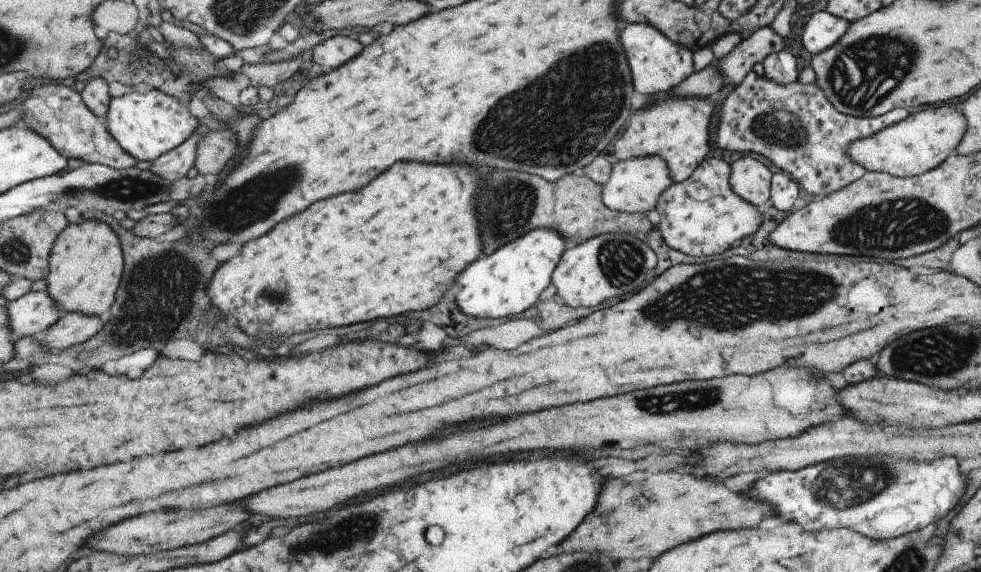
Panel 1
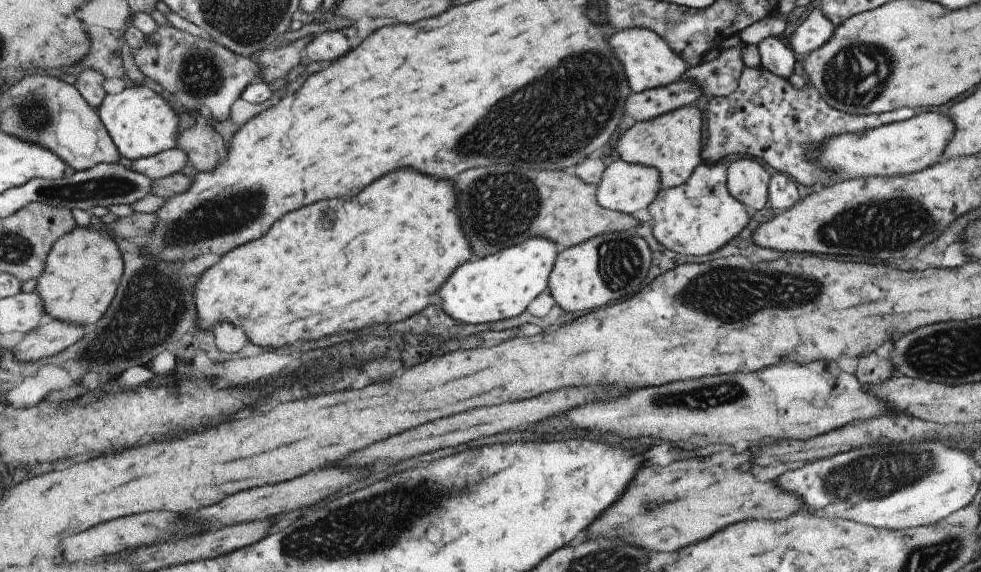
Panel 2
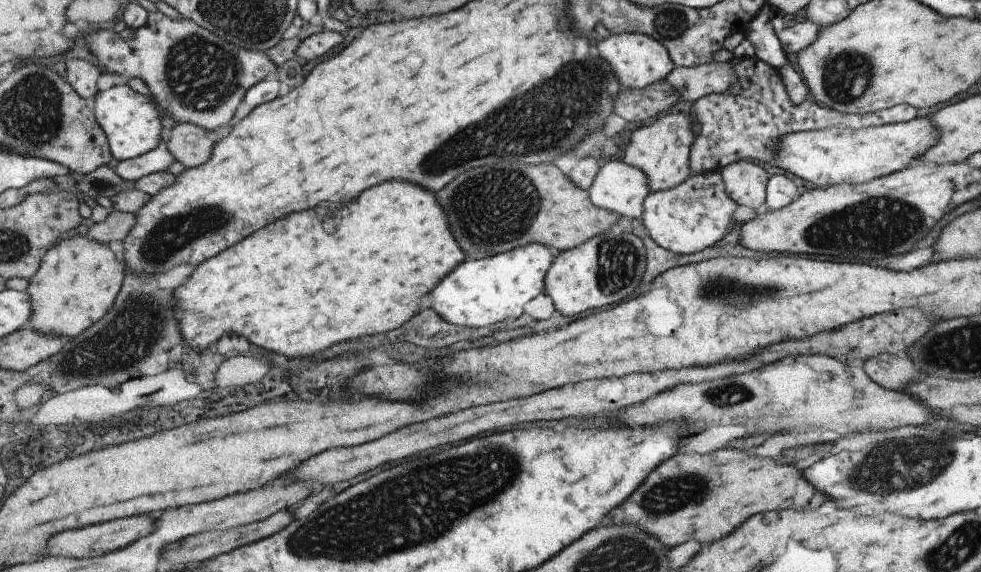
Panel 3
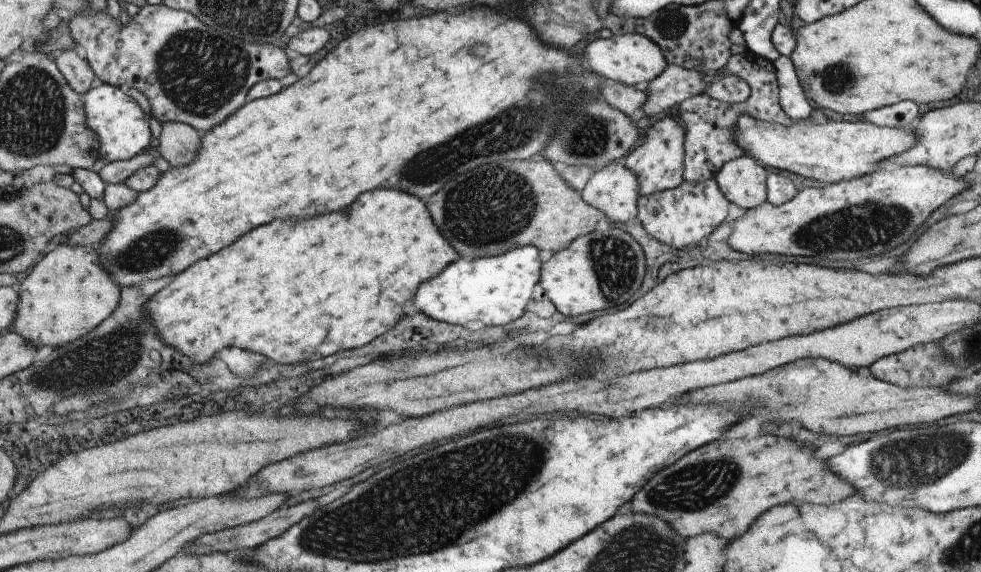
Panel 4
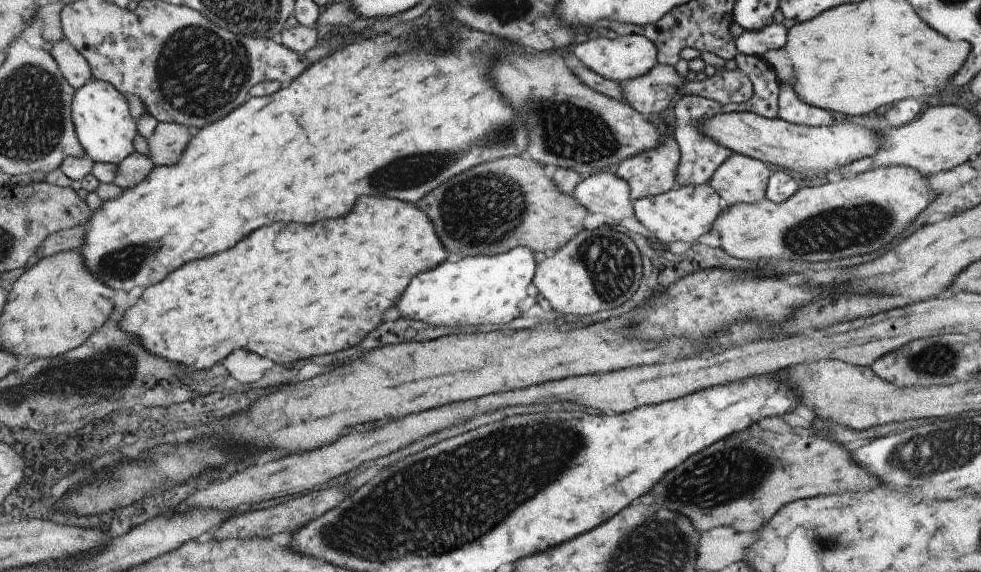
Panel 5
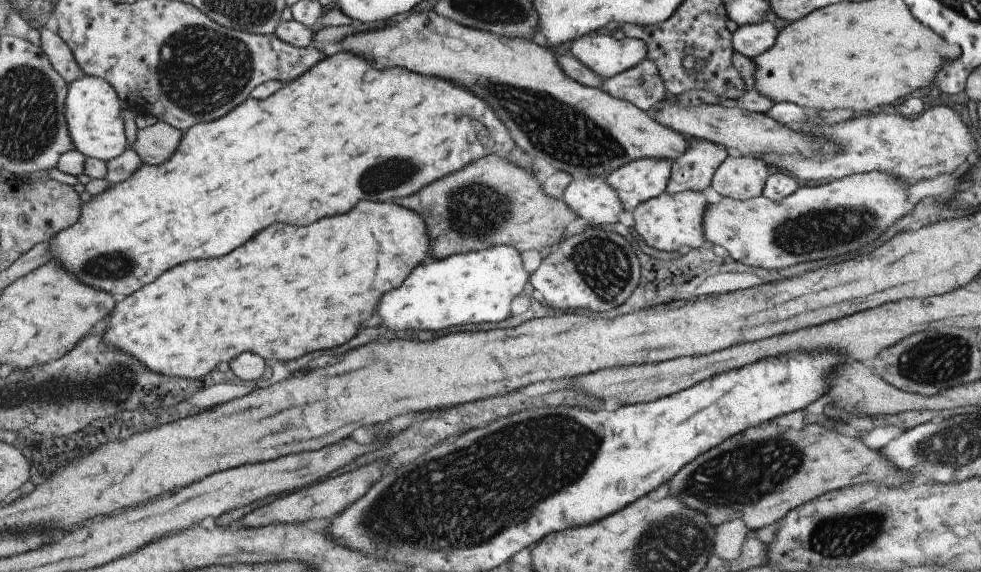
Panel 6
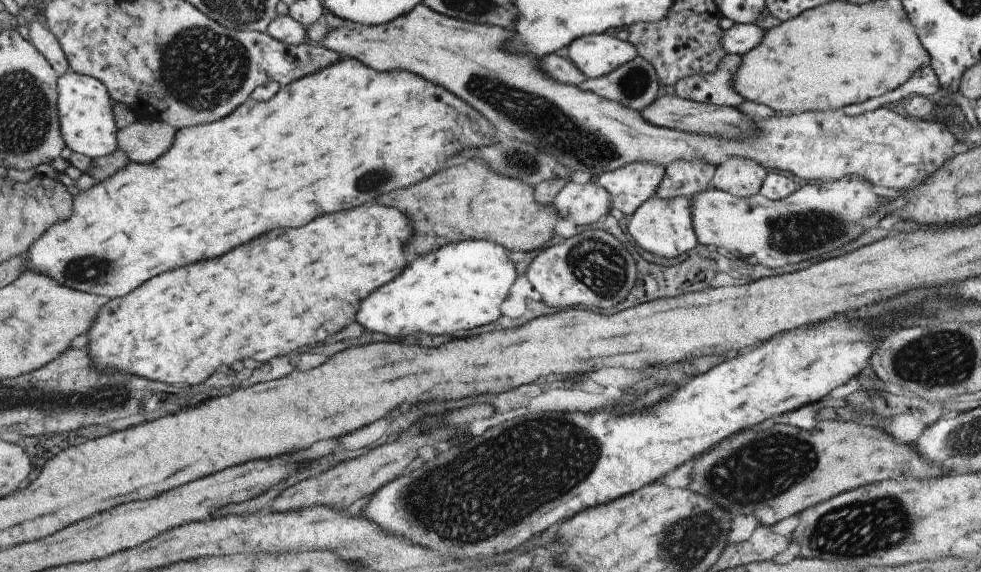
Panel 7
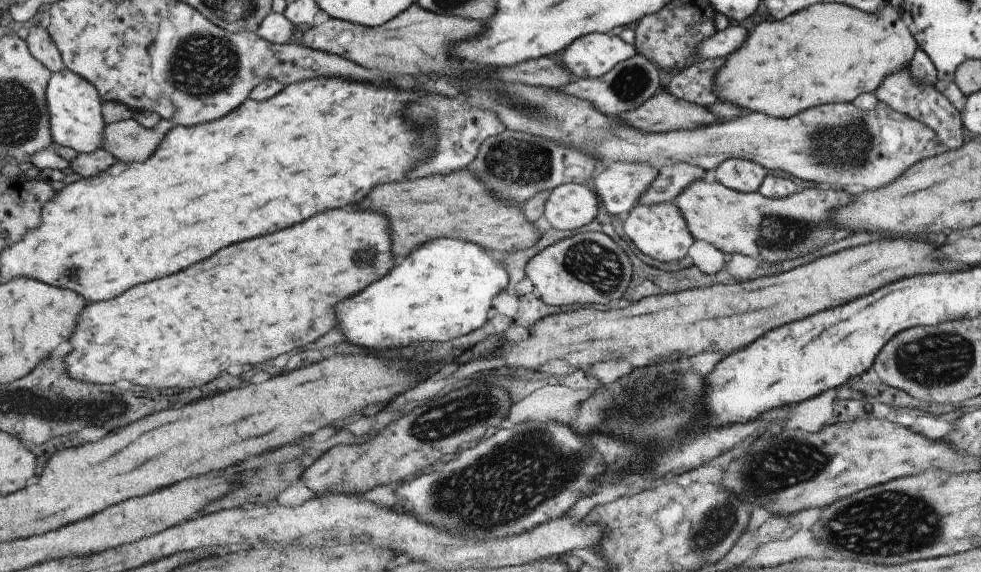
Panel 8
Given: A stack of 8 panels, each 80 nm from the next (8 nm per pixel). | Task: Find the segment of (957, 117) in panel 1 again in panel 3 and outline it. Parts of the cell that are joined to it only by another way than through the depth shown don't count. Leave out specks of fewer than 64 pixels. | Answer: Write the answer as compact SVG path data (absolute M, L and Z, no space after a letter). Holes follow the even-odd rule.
M928 116L907 122L842 129L831 127L816 131L789 133L782 137L776 149L776 160L771 164L807 180L816 188L837 183L862 183L908 167L930 149L940 137L940 130Z

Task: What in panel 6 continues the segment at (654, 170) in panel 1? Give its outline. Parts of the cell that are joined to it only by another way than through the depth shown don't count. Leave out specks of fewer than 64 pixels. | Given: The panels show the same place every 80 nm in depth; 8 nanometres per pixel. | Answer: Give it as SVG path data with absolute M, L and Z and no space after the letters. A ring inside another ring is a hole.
M605 176L572 180L565 187L561 200L577 218L595 227L617 223L617 214L623 211L617 191L607 184Z

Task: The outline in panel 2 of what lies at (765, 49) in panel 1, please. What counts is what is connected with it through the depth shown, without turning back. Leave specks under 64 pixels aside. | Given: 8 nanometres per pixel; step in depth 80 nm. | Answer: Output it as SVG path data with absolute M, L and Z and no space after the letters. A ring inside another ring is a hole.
M739 43L731 48L723 49L716 58L713 58L709 62L703 62L688 68L683 79L689 79L702 86L702 95L705 96L706 94L711 94L713 97L724 97L731 94L736 89L738 78L744 67L743 61L741 61L741 52L739 51L743 45L745 44Z

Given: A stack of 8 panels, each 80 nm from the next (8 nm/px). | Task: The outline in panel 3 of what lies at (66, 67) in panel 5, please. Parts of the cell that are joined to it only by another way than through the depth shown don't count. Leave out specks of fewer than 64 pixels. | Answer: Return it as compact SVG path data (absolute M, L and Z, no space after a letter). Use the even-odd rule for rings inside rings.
M83 59L68 61L68 68L63 72L71 86L74 86L74 89L83 98L91 102L100 93L97 84L99 84L102 73L102 70L95 63Z

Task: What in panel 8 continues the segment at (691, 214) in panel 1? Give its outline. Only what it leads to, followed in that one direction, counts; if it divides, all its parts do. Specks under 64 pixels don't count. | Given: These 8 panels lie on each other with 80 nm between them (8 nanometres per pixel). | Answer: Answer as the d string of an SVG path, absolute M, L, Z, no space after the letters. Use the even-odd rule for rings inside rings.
M673 201L658 205L635 205L622 218L624 232L637 250L659 262L675 262L683 258L687 254L687 248L693 244L693 237Z

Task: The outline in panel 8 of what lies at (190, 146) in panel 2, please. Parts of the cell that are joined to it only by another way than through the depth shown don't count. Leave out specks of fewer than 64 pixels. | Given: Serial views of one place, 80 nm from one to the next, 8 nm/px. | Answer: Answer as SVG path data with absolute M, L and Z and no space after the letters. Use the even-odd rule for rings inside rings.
M132 118L118 123L111 123L106 126L104 148L115 154L115 158L121 160L121 162L143 162L143 160L149 158L149 154L153 154L153 150L163 140L164 134L174 127L175 123L164 118L161 118L154 127L149 128L142 127L141 124L137 124Z

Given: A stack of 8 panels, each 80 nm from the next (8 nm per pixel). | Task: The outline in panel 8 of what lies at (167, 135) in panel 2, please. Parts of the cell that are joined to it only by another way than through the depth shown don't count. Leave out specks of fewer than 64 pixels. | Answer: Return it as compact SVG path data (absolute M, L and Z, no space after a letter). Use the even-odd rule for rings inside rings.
M69 68L53 73L48 84L47 98L55 144L72 148L78 153L92 153L104 148L108 125L103 112L105 101L90 80Z

